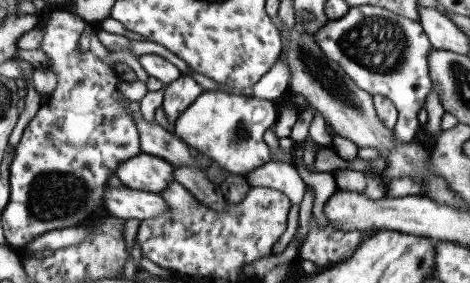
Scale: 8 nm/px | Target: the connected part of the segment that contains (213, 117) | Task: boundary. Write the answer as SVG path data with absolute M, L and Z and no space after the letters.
M205 90L174 121L174 136L189 148L210 157L215 165L230 174L243 174L272 162L272 151L262 140L263 133L274 124L277 104L272 101Z

